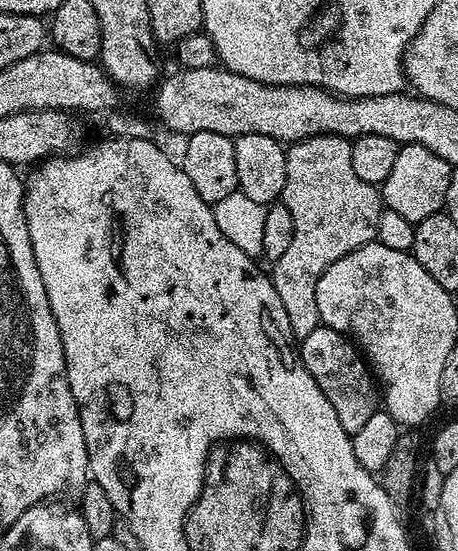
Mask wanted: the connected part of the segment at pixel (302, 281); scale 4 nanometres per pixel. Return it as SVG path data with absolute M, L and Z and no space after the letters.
M323 133L317 137L307 137L301 141L293 141L286 149L286 183L282 194L282 204L288 208L290 215L294 215L294 239L290 242L290 248L282 254L282 259L278 259L270 269L270 276L274 283L274 291L278 291L278 299L282 299L282 307L286 307L286 319L290 319L290 331L293 338L302 339L306 335L310 335L310 331L314 331L321 325L320 316L318 315L318 303L316 302L316 284L322 275L322 271L326 271L326 267L330 267L330 263L334 263L338 259L342 259L342 255L346 255L350 251L354 251L358 247L368 245L371 241L376 240L376 232L378 231L378 219L380 213L386 207L382 200L382 193L379 188L370 183L362 183L362 179L358 179L358 174L354 172L354 166L350 163L350 151L352 150L352 141L347 137L339 137L333 133Z

